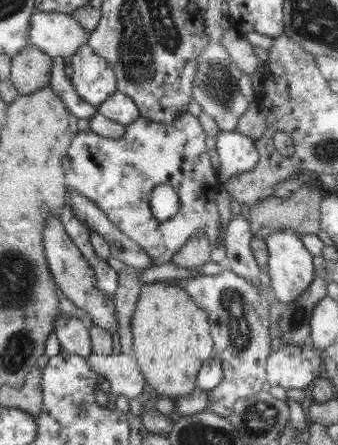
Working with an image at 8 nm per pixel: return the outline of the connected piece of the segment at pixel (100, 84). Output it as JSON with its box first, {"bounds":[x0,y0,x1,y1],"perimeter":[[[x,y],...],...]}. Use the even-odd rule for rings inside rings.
{"bounds":[69,43,117,108],"perimeter":[[[87,43],[82,44],[74,53],[71,67],[74,71],[69,80],[86,103],[97,108],[117,90],[112,68]]]}

